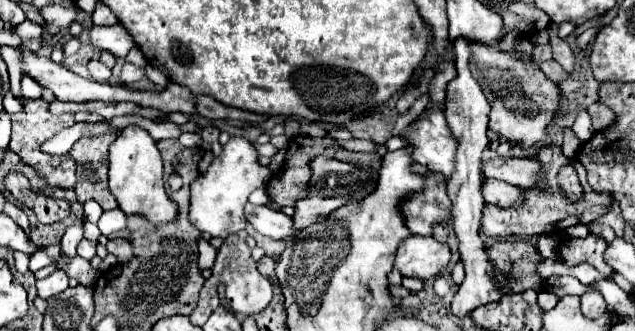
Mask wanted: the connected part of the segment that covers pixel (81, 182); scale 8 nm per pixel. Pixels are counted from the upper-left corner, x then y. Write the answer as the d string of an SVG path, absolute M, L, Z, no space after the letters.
M105 134L95 140L77 140L69 152L77 166L75 194L79 202L95 200L103 210L117 208L111 192L107 192L107 168L109 168L109 144L117 134Z

